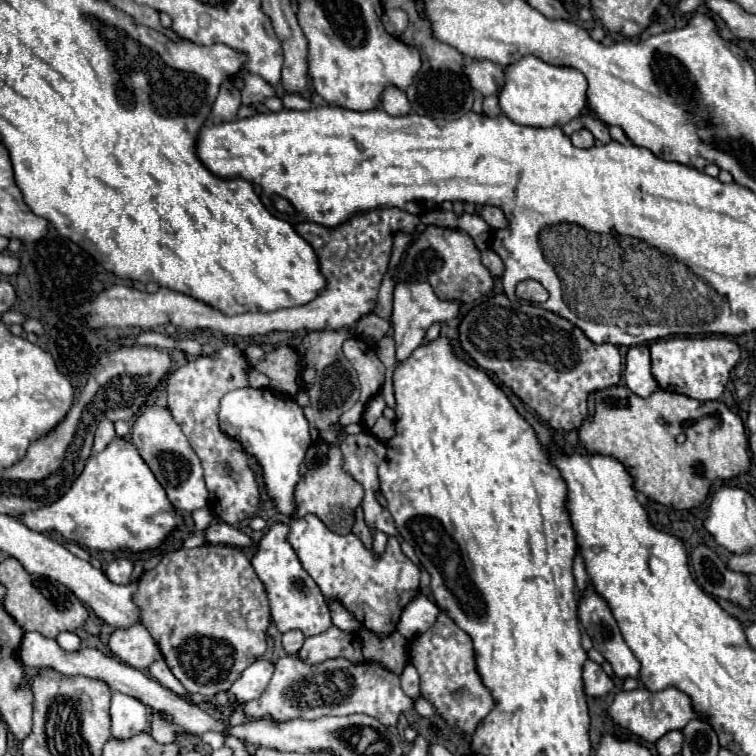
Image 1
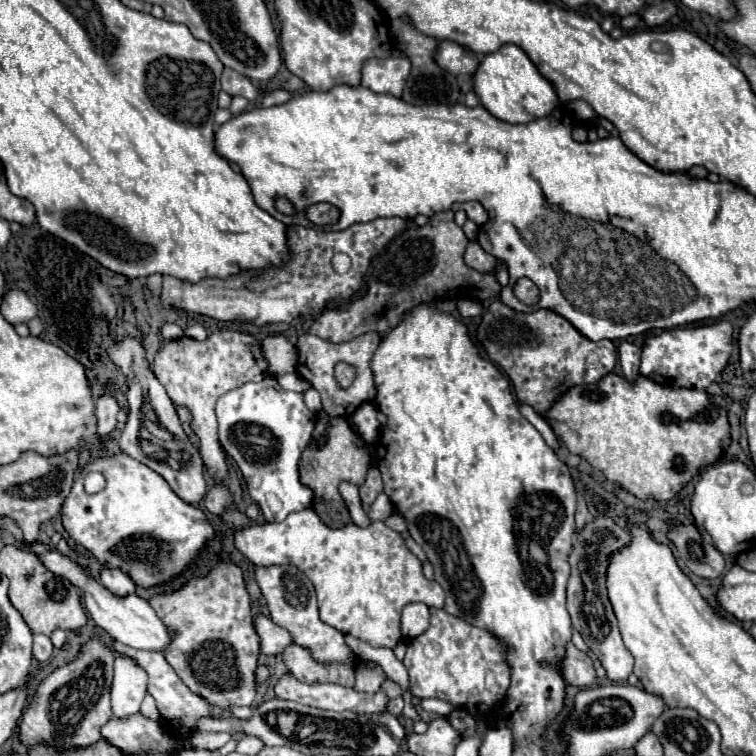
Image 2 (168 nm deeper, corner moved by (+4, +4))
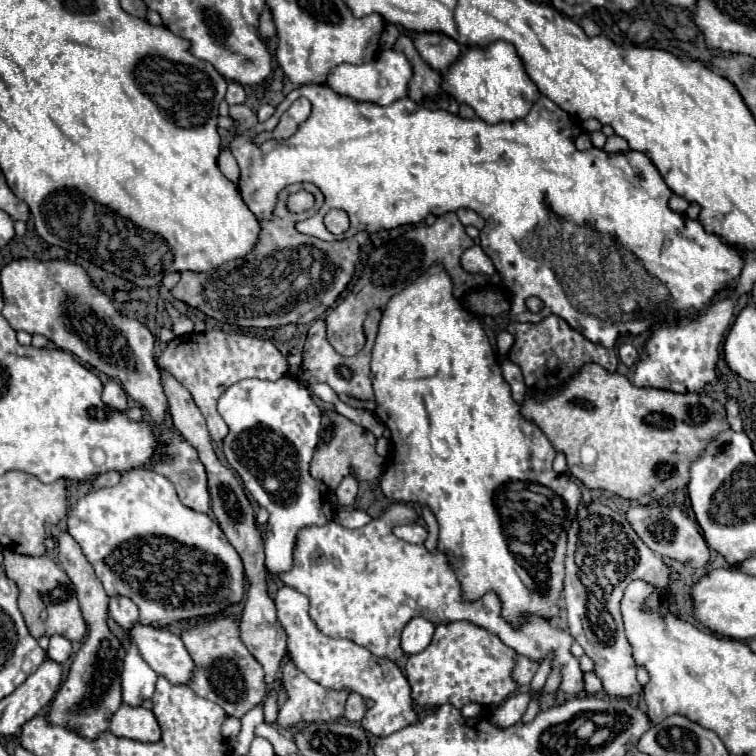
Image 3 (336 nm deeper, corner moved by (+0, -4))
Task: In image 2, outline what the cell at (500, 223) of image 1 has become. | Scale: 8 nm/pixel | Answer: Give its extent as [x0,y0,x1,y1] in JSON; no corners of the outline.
[454,201,488,225]

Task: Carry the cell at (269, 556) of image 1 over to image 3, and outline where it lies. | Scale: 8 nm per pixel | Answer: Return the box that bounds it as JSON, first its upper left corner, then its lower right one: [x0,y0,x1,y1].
[274,585,418,737]

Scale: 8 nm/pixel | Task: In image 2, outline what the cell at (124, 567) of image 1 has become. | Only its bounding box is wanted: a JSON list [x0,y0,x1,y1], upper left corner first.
[100,567,134,595]

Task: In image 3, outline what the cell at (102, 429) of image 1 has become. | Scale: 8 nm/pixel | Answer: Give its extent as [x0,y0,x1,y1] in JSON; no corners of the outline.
[102,379,126,411]

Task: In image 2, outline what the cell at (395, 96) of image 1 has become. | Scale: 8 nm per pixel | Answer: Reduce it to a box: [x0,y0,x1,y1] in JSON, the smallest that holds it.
[362,57,410,97]

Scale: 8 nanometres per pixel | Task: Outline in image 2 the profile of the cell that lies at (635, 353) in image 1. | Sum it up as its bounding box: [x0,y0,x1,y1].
[618,341,642,383]

